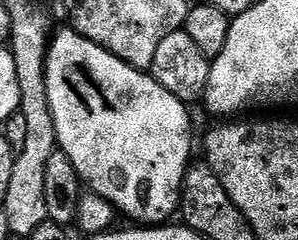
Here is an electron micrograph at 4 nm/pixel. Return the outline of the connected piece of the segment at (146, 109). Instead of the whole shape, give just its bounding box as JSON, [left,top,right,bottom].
[48,28,194,224]

